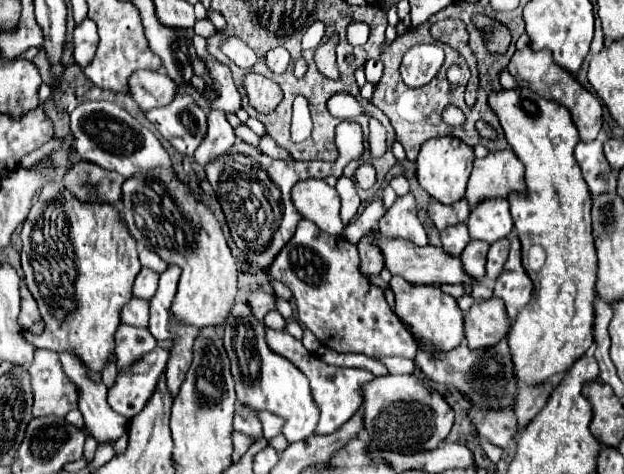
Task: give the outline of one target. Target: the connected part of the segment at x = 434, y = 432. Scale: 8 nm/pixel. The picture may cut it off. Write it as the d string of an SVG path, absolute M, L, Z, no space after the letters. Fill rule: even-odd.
M378 376L362 386L364 428L370 434L372 448L398 454L414 454L434 450L446 440L454 424L454 410L446 404L442 394L426 386L416 376Z

